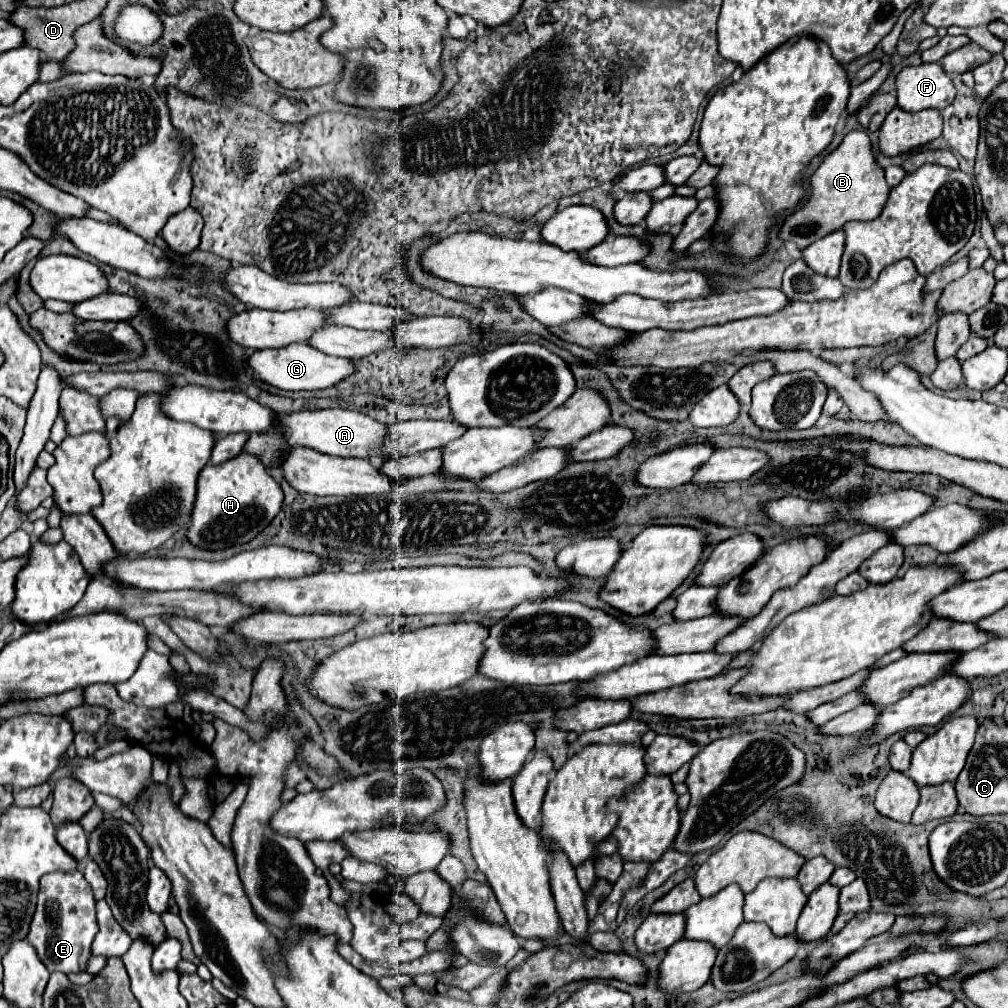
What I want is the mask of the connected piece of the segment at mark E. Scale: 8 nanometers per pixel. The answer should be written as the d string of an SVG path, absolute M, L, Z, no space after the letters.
M80 870L52 872L42 876L38 906L30 924L28 942L36 948L38 958L50 972L84 972L92 958L92 940L96 936L96 900L92 888Z

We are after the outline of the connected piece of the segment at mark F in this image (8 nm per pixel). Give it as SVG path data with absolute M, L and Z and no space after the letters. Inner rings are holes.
M934 64L906 66L896 76L898 106L906 112L924 108L944 110L956 96L956 88L944 68Z

